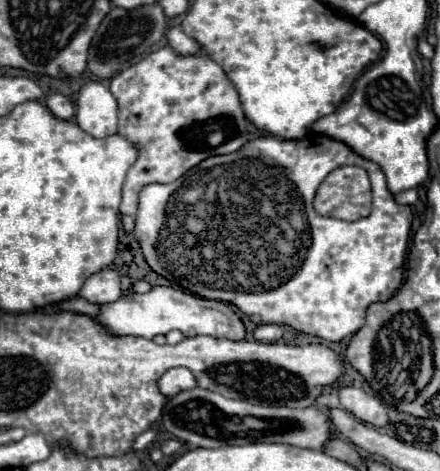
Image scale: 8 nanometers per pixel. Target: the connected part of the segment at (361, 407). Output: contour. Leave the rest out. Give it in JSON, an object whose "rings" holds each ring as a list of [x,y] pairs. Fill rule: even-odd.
{"rings":[[[342,387],[340,389],[340,405],[342,409],[350,411],[364,423],[374,427],[384,427],[388,423],[388,409],[374,397],[368,397],[362,389],[356,387]]]}

